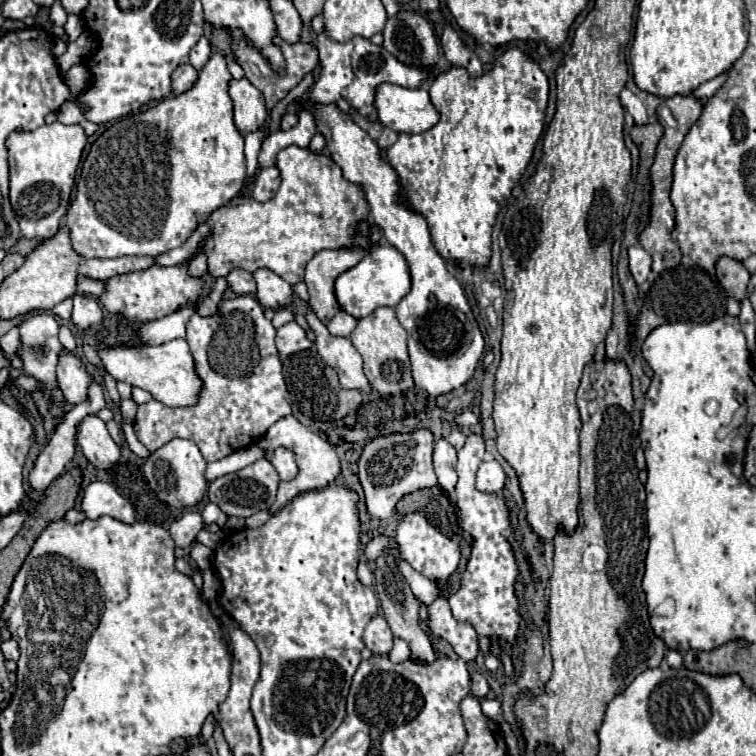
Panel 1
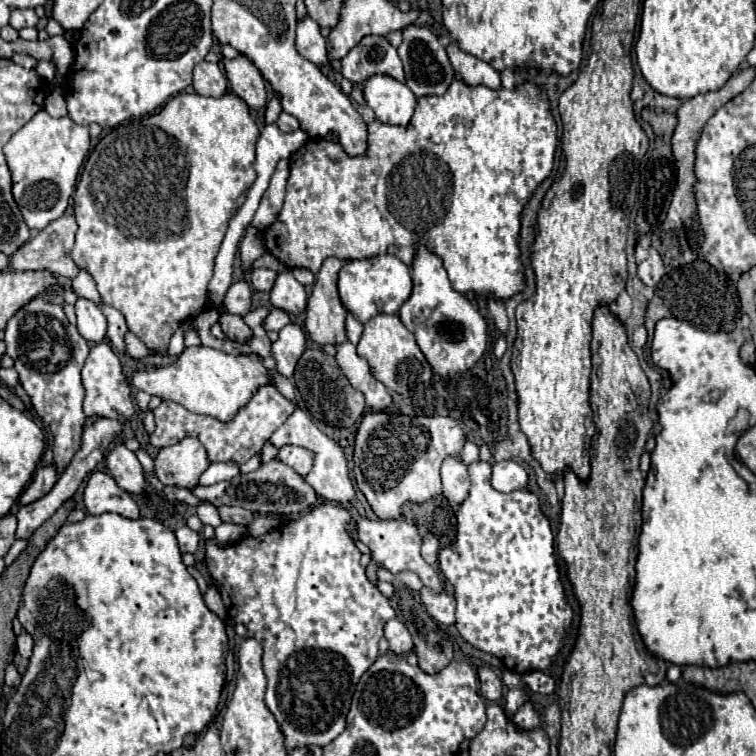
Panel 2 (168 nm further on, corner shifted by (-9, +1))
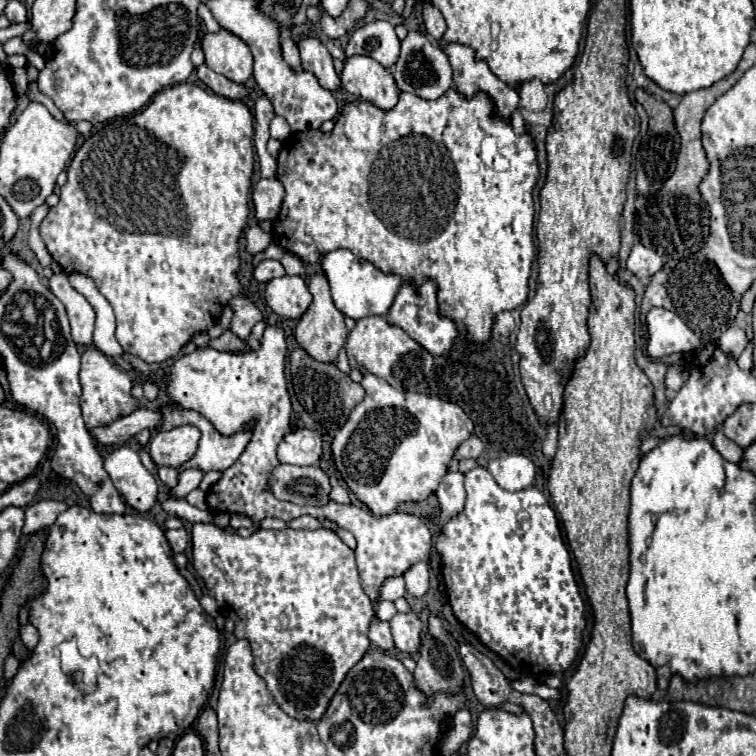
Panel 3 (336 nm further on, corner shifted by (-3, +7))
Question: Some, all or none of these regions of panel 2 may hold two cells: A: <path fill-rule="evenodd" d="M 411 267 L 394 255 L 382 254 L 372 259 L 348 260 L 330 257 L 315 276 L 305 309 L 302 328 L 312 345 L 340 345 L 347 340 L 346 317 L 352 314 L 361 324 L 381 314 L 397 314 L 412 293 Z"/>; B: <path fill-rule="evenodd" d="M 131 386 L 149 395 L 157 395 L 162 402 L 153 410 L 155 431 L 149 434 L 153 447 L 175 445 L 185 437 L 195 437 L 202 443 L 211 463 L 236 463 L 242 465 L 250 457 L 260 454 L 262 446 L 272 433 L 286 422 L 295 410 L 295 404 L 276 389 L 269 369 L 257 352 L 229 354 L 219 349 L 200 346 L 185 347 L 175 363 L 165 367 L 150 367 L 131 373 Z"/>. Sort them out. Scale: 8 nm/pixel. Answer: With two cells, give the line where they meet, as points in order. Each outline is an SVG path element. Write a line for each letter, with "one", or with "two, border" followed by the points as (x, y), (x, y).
A: two, border (345, 262), (337, 273), (336, 287), (339, 300), (348, 313)
B: two, border (274, 385), (267, 383), (261, 386), (226, 421), (181, 408), (173, 400), (162, 400)

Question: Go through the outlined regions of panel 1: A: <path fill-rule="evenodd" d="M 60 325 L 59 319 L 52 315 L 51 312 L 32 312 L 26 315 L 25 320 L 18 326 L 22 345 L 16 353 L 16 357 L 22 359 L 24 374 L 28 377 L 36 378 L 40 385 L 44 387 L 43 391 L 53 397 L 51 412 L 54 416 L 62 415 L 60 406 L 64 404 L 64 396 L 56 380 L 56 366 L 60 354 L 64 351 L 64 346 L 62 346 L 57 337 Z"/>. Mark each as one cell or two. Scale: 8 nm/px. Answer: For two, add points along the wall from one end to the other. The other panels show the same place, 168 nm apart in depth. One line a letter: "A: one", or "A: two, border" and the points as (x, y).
A: one

